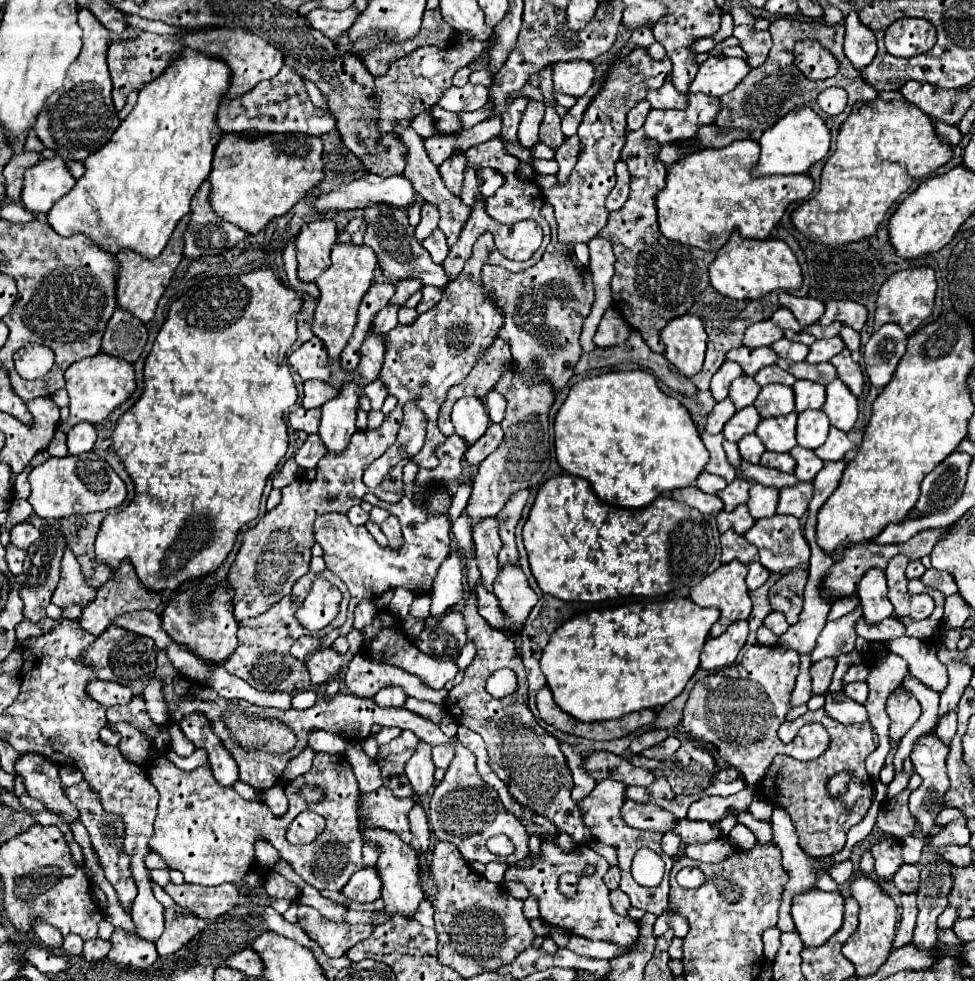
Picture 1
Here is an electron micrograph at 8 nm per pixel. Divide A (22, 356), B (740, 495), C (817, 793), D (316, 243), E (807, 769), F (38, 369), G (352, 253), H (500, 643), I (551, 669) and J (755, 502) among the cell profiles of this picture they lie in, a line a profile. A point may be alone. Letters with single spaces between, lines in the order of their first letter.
A F
B
C E
D
G
H
I
J

